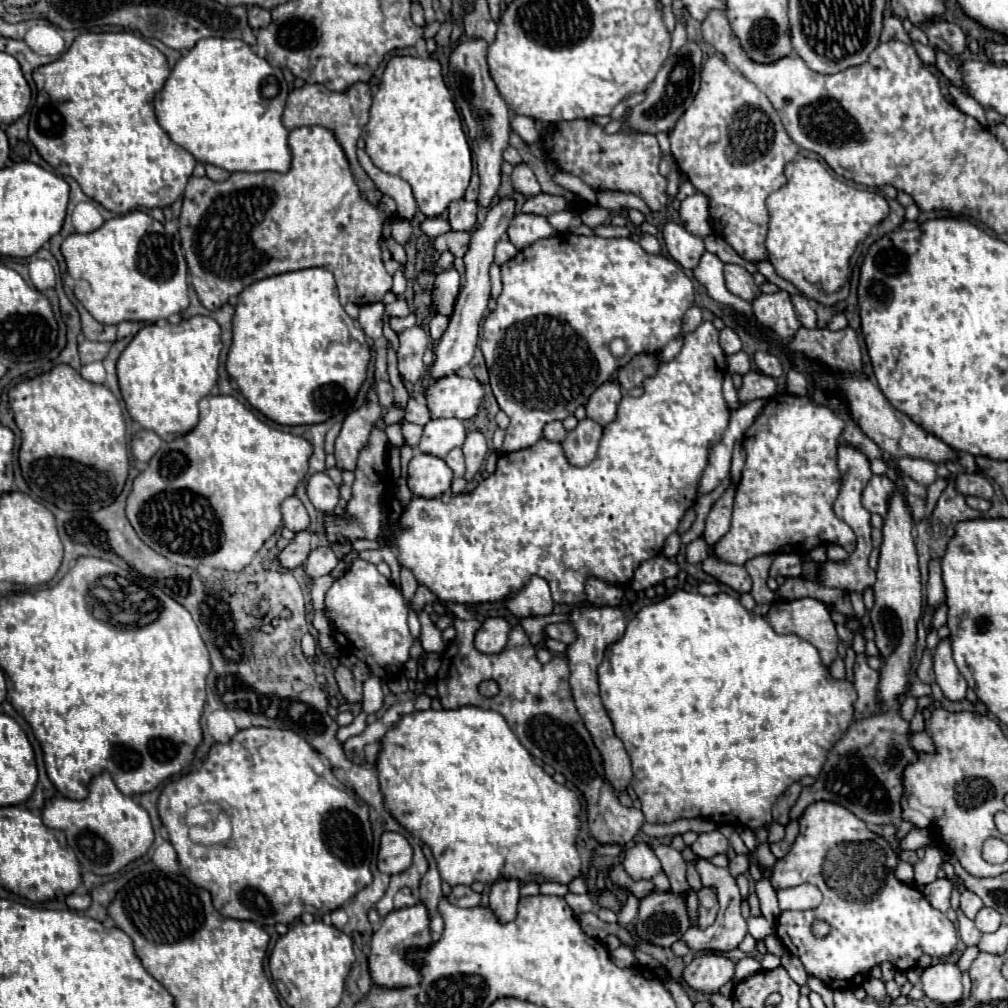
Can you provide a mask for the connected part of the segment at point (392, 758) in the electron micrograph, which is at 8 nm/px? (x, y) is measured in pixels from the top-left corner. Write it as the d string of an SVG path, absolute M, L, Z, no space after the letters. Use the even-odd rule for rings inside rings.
M477 706L455 710L429 708L405 714L381 740L377 772L385 810L431 848L441 880L449 886L471 886L475 880L493 884L497 878L505 878L505 874L513 874L521 882L555 880L569 884L581 874L581 858L575 848L579 798L533 762L501 714Z

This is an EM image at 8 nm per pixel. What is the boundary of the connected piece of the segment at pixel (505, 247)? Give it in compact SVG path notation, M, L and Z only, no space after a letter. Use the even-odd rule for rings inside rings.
M503 236L499 242L497 242L497 256L495 256L495 262L501 266L503 262L507 262L509 258L513 258L517 254L517 248L509 242L507 236Z

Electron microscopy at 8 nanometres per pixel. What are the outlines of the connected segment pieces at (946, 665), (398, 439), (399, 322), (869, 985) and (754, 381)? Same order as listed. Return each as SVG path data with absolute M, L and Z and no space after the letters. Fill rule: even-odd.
M941 640L935 654L933 654L933 672L939 688L943 690L945 698L953 702L961 702L967 692L967 682L959 674L953 656L951 656L951 642Z
M402 420L397 424L388 425L387 428L385 428L385 433L391 446L403 446L403 444L405 444L405 440L403 440L401 432L404 422L405 421Z
M410 313L408 316L400 318L400 317L392 317L390 319L389 325L394 330L395 333L399 334L403 330L414 326L416 323L416 316L414 313Z
M867 978L863 982L863 988L867 992L869 998L877 998L877 1002L885 1002L887 998L887 992L885 992L885 984L881 980L875 980L875 978Z
M753 370L747 372L747 374L743 374L743 384L737 390L741 404L757 400L757 398L769 398L775 392L777 392L775 380L771 376L765 376L765 374L753 372Z

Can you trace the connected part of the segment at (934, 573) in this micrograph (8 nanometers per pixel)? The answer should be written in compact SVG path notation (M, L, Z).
M933 560L929 564L929 582L927 582L927 604L937 610L945 600L945 588L941 580L941 562Z

